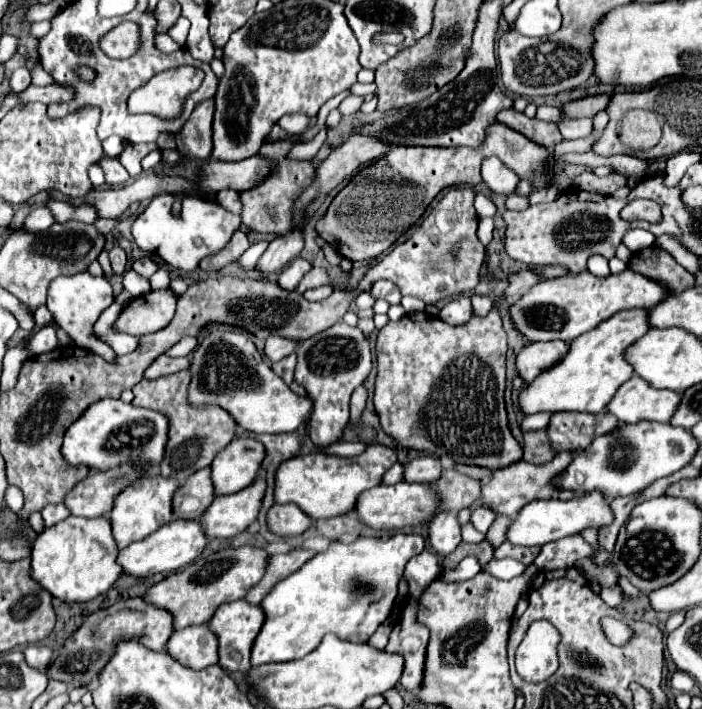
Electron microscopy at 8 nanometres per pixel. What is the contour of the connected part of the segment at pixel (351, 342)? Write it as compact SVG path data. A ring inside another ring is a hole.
M345 321L329 327L327 331L299 343L295 381L307 389L313 399L313 413L309 421L309 437L315 445L337 443L349 421L349 397L357 385L361 385L371 373L373 355L367 337L359 327L351 327Z

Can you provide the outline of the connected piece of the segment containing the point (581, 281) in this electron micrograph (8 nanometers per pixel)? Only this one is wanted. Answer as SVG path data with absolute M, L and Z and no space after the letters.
M625 269L619 275L595 277L589 271L569 273L559 279L547 279L537 283L529 293L525 293L517 303L511 307L511 317L517 329L529 341L573 341L585 331L591 331L601 321L609 319L621 309L651 309L659 301L669 295L667 287L659 281L653 281L641 273L633 273Z

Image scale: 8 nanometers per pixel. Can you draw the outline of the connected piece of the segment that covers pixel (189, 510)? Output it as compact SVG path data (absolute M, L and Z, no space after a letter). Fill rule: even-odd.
M199 469L193 477L181 483L173 497L173 513L179 519L199 519L215 499L211 469Z

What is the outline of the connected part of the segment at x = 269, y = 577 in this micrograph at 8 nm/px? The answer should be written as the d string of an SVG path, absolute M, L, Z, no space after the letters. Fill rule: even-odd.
M293 549L291 553L285 553L285 555L271 555L269 567L265 571L265 579L261 583L257 583L257 587L253 587L253 591L249 591L249 595L245 599L253 605L259 605L263 601L263 597L279 581L283 581L285 577L289 577L291 573L301 569L313 555L315 555L315 551L309 551L309 549Z

